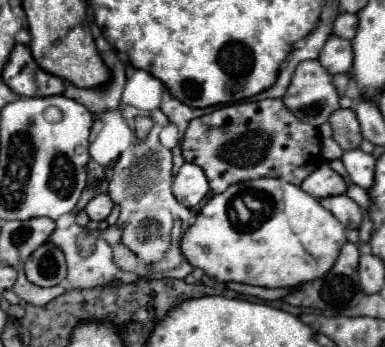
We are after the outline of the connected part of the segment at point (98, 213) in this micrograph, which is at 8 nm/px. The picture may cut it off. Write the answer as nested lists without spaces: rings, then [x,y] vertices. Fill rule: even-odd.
[[[103,193],[95,196],[95,198],[87,204],[85,212],[89,214],[91,220],[107,220],[107,216],[109,216],[111,210],[113,210],[113,206],[115,206],[115,204],[113,204],[113,200],[109,198],[109,194]]]

